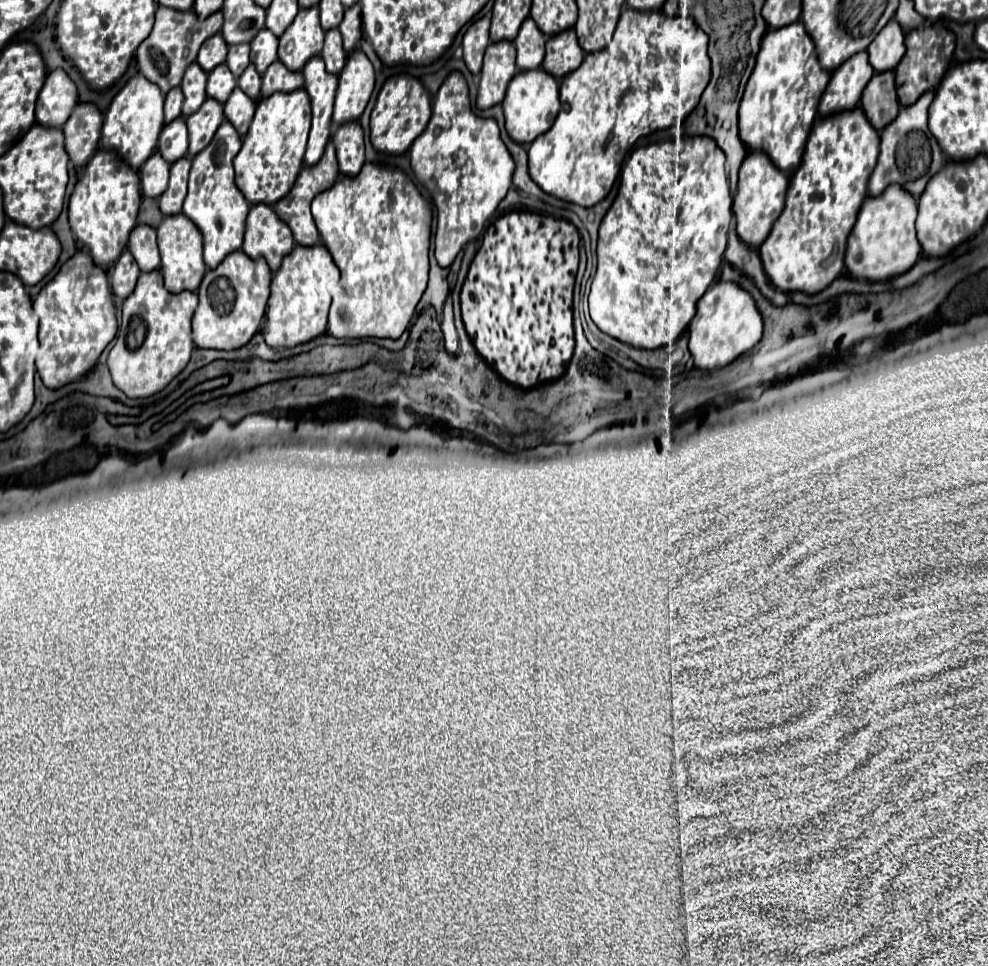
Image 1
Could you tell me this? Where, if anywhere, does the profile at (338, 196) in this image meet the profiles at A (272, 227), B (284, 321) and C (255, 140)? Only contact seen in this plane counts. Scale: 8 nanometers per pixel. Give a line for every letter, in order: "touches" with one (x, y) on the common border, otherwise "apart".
A: apart
B: touches (333, 261)
C: apart

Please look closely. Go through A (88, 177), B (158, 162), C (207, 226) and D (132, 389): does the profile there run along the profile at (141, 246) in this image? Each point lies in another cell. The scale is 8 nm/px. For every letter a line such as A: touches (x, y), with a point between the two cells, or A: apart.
A: touches (129, 235)
B: apart
C: apart
D: touches (150, 270)

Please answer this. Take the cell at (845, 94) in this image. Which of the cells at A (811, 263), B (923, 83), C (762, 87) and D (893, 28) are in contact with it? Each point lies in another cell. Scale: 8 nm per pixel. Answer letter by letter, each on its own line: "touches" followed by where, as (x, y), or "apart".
A: touches (838, 111)
B: apart
C: touches (822, 94)
D: touches (870, 62)

